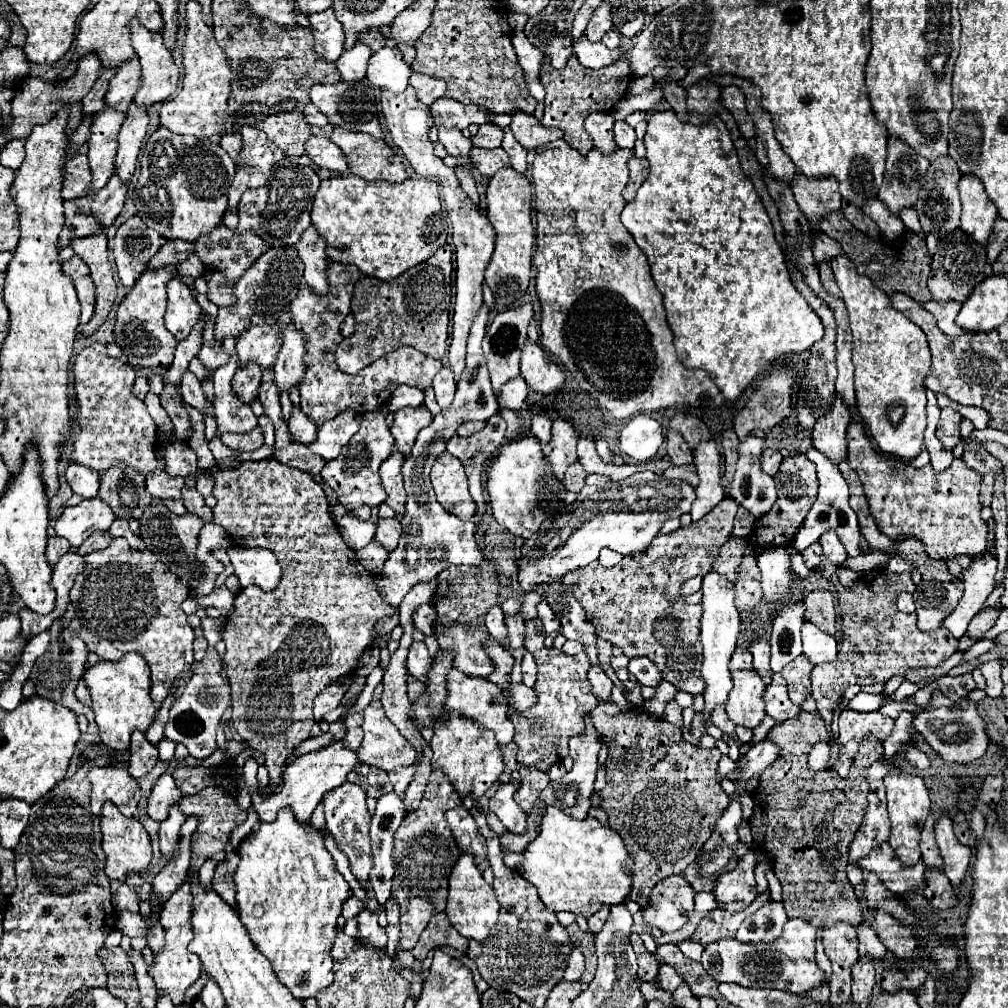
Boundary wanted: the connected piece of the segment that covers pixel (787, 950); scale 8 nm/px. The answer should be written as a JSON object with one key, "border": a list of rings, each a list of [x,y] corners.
{"border":[[[788,919],[780,939],[772,941],[766,949],[756,951],[756,947],[748,943],[740,943],[736,939],[720,939],[704,947],[702,967],[716,983],[736,983],[744,987],[766,987],[766,989],[782,989],[790,993],[806,993],[812,987],[824,983],[824,973],[814,963],[814,941],[818,937],[818,929],[812,927],[804,919]]]}

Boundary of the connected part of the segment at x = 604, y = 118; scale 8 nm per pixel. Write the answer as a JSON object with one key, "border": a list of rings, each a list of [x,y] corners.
{"border":[[[596,111],[586,119],[586,131],[592,135],[594,147],[604,155],[612,155],[618,149],[612,135],[612,127],[614,127],[614,117],[610,113]]]}

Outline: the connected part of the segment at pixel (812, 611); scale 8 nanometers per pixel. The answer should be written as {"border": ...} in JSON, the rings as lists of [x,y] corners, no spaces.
{"border":[[[812,591],[806,595],[806,611],[804,619],[810,623],[816,623],[818,629],[824,629],[824,633],[834,635],[836,627],[836,599],[830,591]]]}

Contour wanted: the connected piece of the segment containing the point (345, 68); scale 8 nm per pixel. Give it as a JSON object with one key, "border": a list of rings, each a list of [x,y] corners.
{"border":[[[356,43],[352,49],[344,49],[342,55],[336,59],[336,67],[342,75],[342,81],[354,83],[364,79],[370,57],[372,57],[372,51],[364,43]]]}

